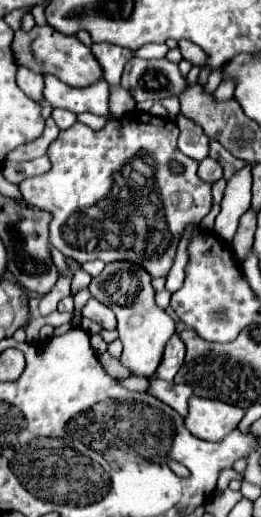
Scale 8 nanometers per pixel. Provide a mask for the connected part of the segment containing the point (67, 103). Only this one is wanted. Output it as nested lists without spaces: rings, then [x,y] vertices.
[[[42,74],[42,76],[44,76],[44,100],[50,102],[54,108],[70,110],[74,114],[92,112],[108,120],[112,118],[110,108],[108,108],[110,86],[106,80],[100,80],[92,84],[90,88],[72,88],[60,82],[52,74]]]

